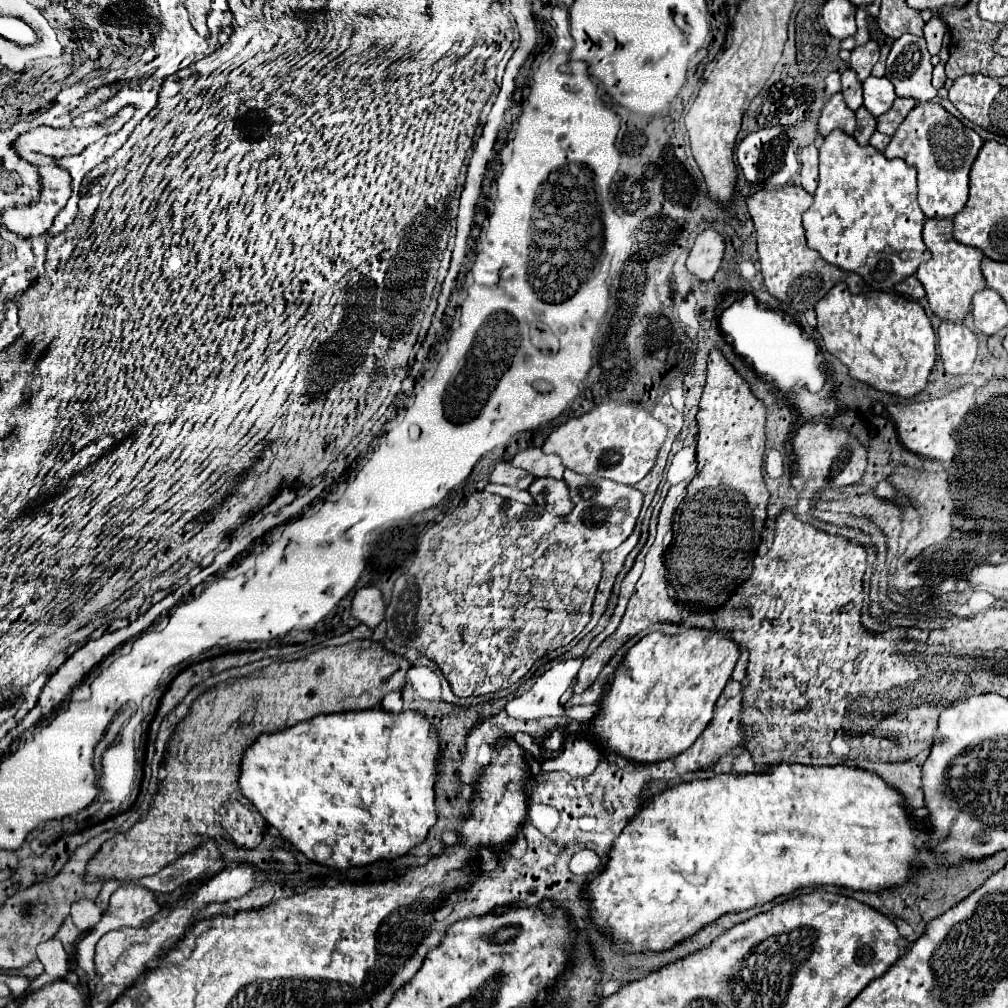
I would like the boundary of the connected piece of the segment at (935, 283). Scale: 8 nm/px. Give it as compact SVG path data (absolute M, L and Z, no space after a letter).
M926 219L922 239L924 245L930 249L932 259L918 267L916 277L924 285L930 309L942 321L962 323L970 311L972 295L986 287L984 275L980 271L980 261L984 253L980 253L980 249L966 247L952 239L952 219Z

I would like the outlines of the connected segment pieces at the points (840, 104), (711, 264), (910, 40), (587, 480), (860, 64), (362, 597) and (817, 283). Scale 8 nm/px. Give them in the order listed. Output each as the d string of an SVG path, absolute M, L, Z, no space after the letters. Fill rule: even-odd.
M840 93L830 97L830 101L822 107L822 113L818 117L818 133L822 137L828 137L834 129L840 129L848 135L852 135L856 129L854 111L850 111L844 105L844 99L840 97Z
M704 229L694 241L686 265L688 271L694 273L698 279L708 281L718 271L722 257L724 257L724 237L714 229Z
M906 33L892 43L890 55L886 59L886 79L892 81L898 97L912 97L916 101L932 101L936 97L936 89L930 83L932 63L930 63L930 53L926 51L924 37Z
M572 469L564 471L564 481L570 485L570 493L572 493L572 501L576 503L574 511L570 513L570 523L584 533L584 537L588 539L596 539L600 543L600 547L604 551L612 551L618 545L622 545L628 535L632 533L634 525L636 525L636 517L640 513L642 507L642 493L634 487L622 485L622 483L614 483L608 481L604 477L596 477L596 475L580 475ZM620 499L626 499L628 505L624 509L618 509L616 503Z
M868 41L866 45L860 45L852 51L848 67L856 71L860 81L864 81L866 77L870 77L870 71L876 65L878 57L880 57L880 45L876 41Z
M374 585L358 589L354 599L352 599L352 615L368 625L368 627L376 627L382 623L384 619L384 611L386 611L386 603L382 599L382 591Z
M798 185L760 189L746 199L748 213L756 227L760 273L770 295L796 311L812 309L836 283L844 281L852 293L862 291L862 277L826 263L820 253L808 249L802 229L802 213L812 205L812 195Z

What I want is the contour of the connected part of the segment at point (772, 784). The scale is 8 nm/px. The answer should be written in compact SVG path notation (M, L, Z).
M772 765L766 767L760 773L742 773L742 775L716 775L712 779L692 779L680 785L672 785L664 789L662 793L654 795L646 805L634 815L634 819L626 825L626 829L620 833L618 839L614 839L612 849L608 853L608 863L604 871L596 877L592 877L586 883L586 899L592 905L592 921L600 929L604 937L610 939L614 953L646 953L646 951L668 951L674 949L680 941L694 937L702 927L714 923L726 913L740 913L748 911L752 907L760 907L764 903L774 901L776 897L788 895L796 889L806 887L818 887L818 885L838 885L846 889L862 889L862 891L880 891L890 889L896 885L902 885L906 879L914 875L914 867L910 859L920 853L914 845L916 831L912 829L908 811L904 809L904 803L876 773L854 769L854 767L808 767L808 765Z

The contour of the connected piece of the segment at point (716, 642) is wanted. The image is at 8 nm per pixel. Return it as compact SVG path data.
M686 629L678 637L666 637L658 631L646 635L618 665L610 691L600 699L600 713L590 721L590 735L598 737L600 745L628 761L652 763L682 753L700 737L712 719L716 699L728 683L738 657L740 649L728 637L720 637L716 629Z

